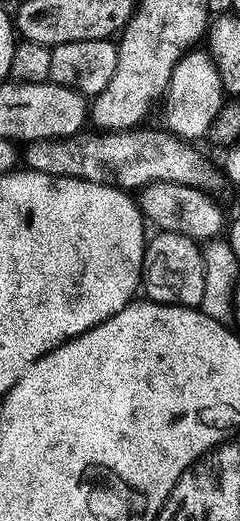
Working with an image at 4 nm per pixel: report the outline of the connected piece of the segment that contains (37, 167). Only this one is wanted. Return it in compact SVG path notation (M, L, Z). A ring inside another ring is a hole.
M168 129L145 130L110 130L108 132L82 132L66 138L40 138L34 142L26 142L23 146L23 162L26 167L35 172L47 172L51 176L67 176L68 178L86 178L89 182L104 186L118 186L126 192L136 191L150 182L174 182L190 186L196 190L217 192L223 183L223 174L216 165L213 166L196 150L192 141L170 134Z

